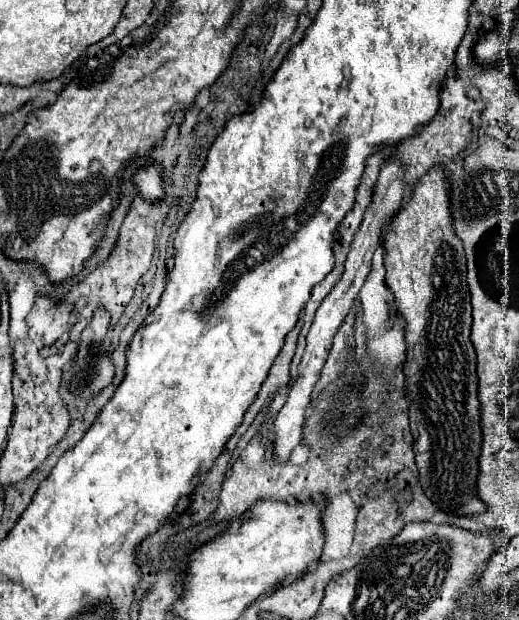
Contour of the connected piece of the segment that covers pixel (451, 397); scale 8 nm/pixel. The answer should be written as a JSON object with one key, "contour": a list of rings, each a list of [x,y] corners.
{"contour":[[[434,168],[414,188],[410,200],[394,216],[384,238],[384,268],[386,284],[394,294],[398,314],[406,326],[406,398],[410,402],[410,426],[416,442],[416,464],[420,472],[420,484],[426,496],[452,516],[474,516],[486,512],[486,504],[478,498],[478,458],[482,452],[482,428],[480,428],[480,398],[478,398],[478,374],[476,352],[470,342],[472,330],[472,302],[466,284],[466,256],[462,242],[452,230],[452,218],[448,210],[448,190],[444,174]]]}

